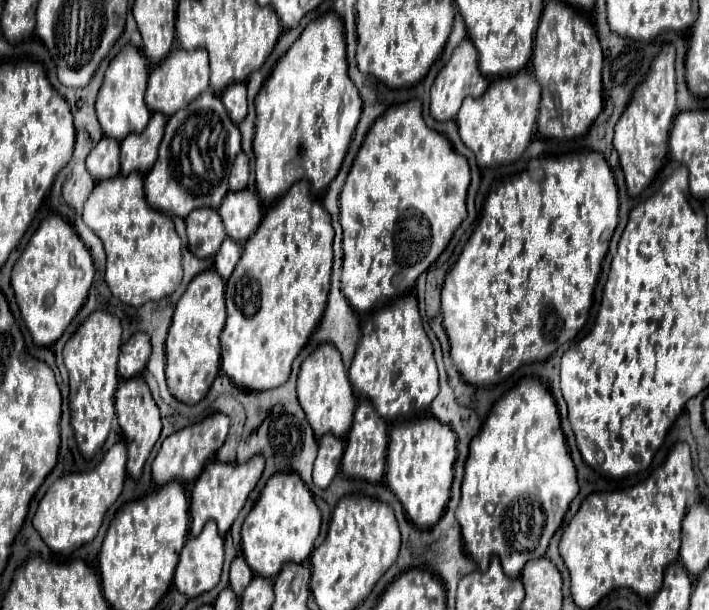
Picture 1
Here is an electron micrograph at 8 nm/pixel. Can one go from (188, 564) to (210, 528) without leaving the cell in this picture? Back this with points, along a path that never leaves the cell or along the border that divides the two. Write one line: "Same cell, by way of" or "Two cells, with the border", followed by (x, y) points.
Same cell, by way of (186, 551), (196, 545)

